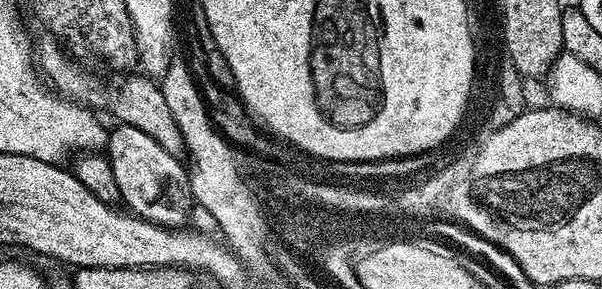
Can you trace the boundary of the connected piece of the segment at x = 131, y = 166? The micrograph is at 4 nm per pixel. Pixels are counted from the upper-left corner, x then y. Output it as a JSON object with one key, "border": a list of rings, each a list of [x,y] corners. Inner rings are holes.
{"border":[[[123,124],[117,125],[108,135],[108,145],[106,147],[106,157],[114,168],[114,180],[118,180],[120,197],[123,205],[128,205],[127,209],[137,218],[143,218],[146,222],[153,222],[155,226],[165,228],[180,228],[188,218],[188,213],[194,209],[194,199],[189,186],[189,171],[185,163],[179,158],[170,156],[162,144],[158,144],[146,132],[142,132],[133,126]]]}

